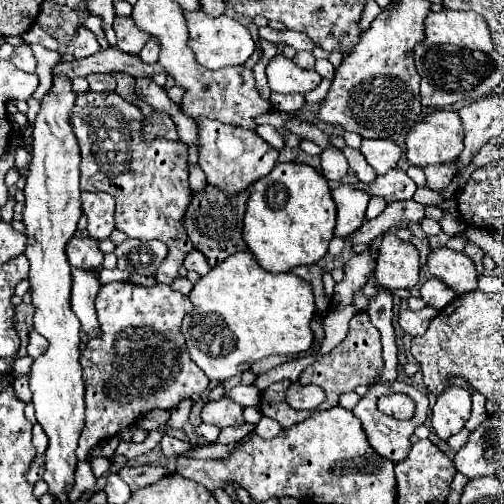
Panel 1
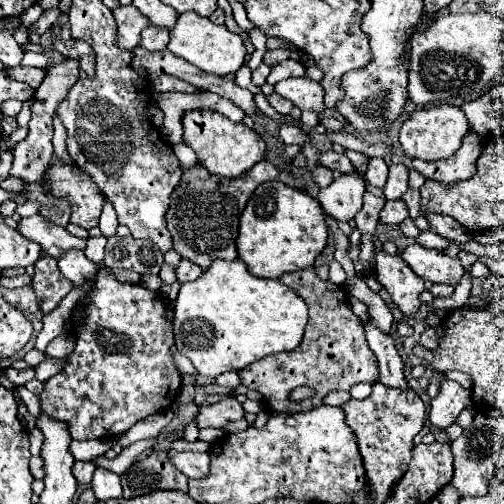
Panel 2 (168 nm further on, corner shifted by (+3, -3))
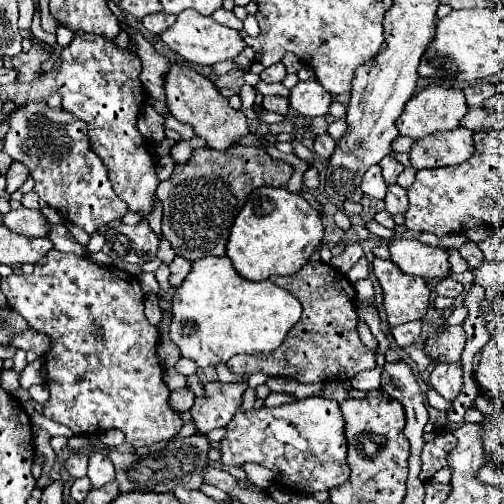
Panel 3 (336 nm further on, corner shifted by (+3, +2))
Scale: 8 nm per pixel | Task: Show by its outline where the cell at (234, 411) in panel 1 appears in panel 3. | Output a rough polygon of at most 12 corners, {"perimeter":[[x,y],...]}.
{"perimeter":[[207,383],[191,407],[197,431],[225,427],[247,389],[239,383]]}

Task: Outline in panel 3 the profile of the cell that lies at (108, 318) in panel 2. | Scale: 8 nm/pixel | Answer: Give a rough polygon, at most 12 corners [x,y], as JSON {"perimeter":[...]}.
{"perimeter":[[51,249],[1,279],[51,337],[43,415],[147,447],[179,413],[137,277]]}

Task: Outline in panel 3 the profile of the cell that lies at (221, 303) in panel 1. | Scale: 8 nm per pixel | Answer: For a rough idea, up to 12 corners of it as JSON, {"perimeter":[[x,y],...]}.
{"perimeter":[[205,257],[173,295],[197,367],[275,351],[303,307]]}

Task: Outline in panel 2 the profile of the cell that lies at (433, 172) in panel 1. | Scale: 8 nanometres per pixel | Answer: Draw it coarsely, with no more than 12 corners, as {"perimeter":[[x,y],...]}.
{"perimeter":[[467,132],[455,156],[413,160],[413,168],[437,182],[467,180],[477,170],[483,140]]}

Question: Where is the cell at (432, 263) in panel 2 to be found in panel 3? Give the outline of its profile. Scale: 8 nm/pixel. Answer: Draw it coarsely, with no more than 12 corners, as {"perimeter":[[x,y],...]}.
{"perimeter":[[393,239],[391,261],[407,275],[443,279],[449,255],[417,239]]}

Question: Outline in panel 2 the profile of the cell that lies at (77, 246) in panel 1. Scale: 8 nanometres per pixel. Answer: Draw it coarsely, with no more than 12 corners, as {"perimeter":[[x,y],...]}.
{"perimeter":[[35,214],[21,218],[17,230],[59,258],[87,240]]}

